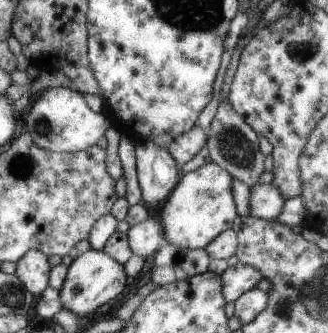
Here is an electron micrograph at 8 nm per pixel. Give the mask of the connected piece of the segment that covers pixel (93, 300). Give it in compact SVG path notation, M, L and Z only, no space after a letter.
M91 248L73 259L68 266L66 281L60 289L60 303L64 309L76 313L78 317L86 317L96 312L104 303L118 299L126 289L126 283L128 276L124 266L112 259L104 250Z

